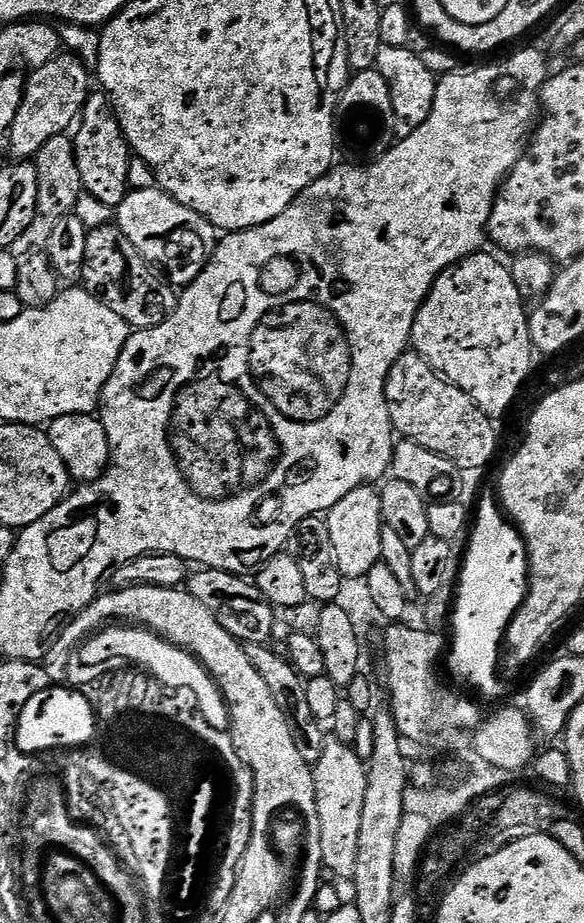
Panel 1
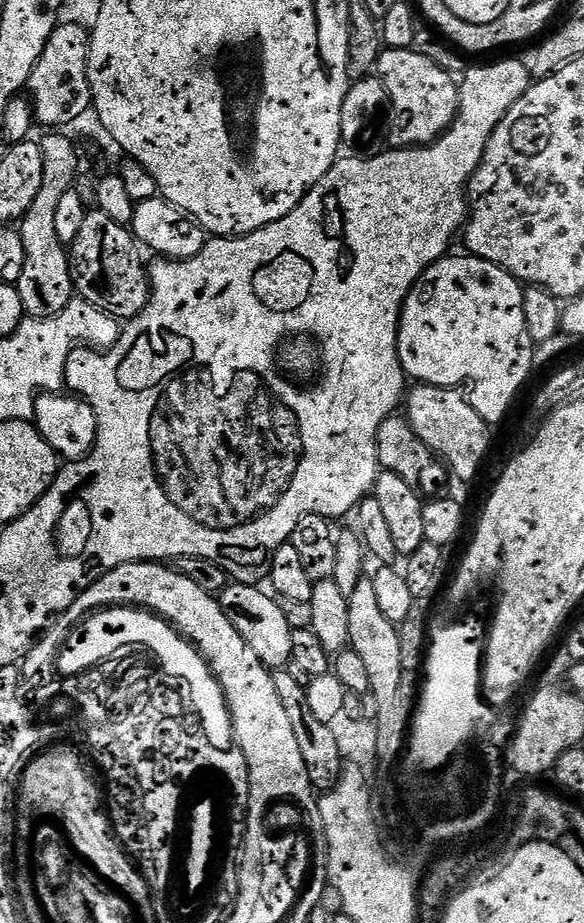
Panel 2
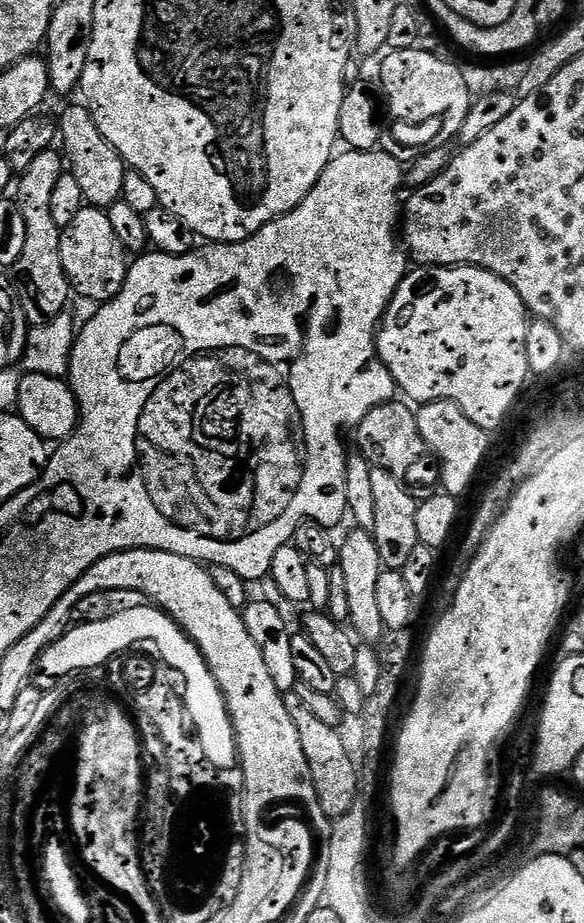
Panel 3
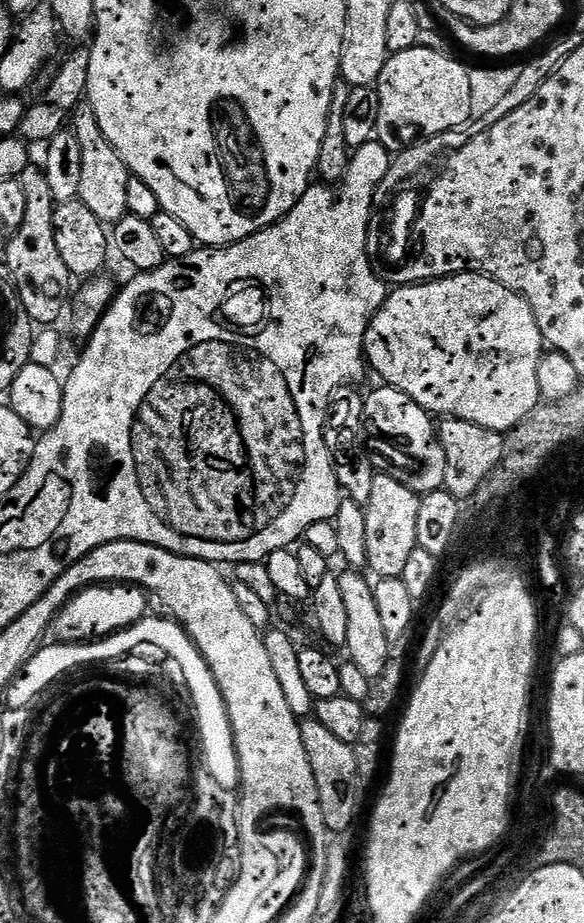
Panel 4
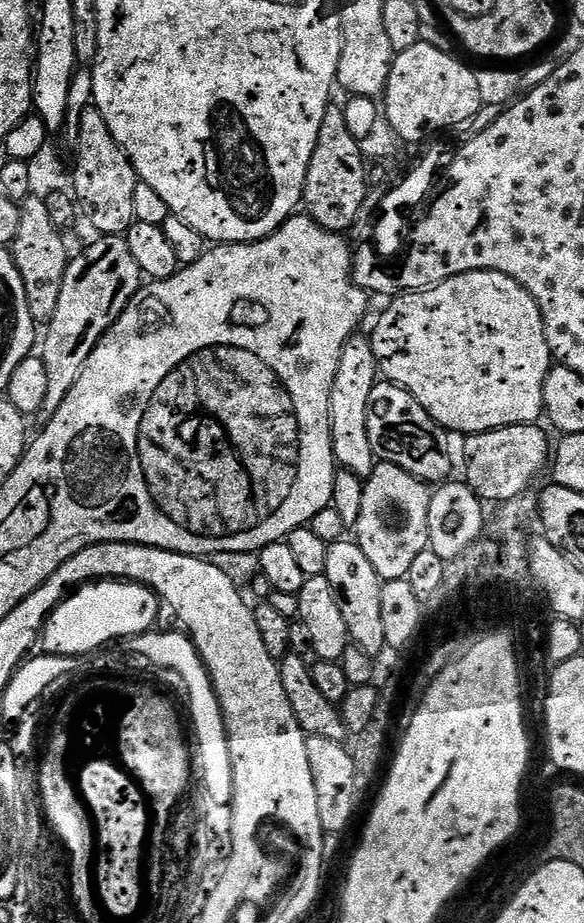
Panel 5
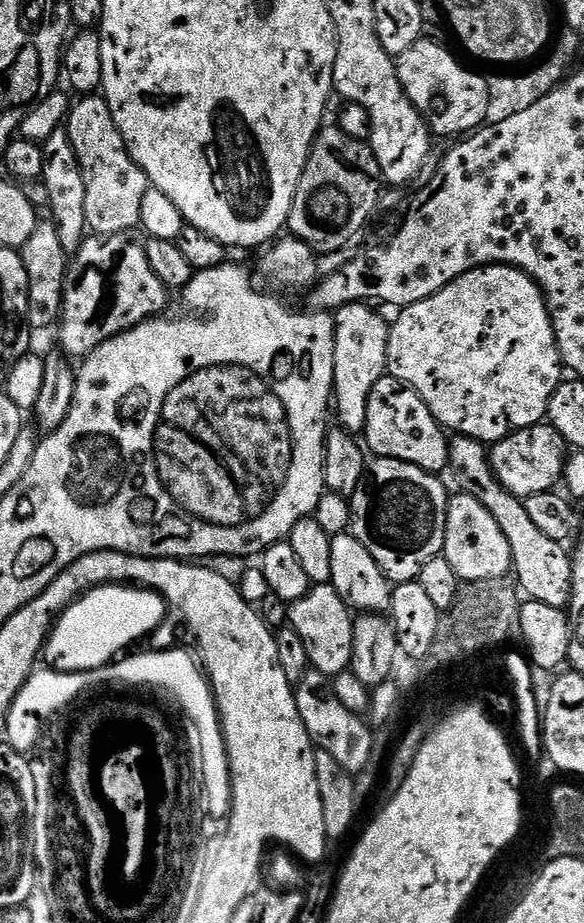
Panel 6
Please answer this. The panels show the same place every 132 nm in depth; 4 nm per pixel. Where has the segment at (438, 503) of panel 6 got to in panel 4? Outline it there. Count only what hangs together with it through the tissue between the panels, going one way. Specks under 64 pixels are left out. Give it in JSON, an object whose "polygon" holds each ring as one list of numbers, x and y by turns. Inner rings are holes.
{"polygon":[[378,474,374,478,374,490,370,490,370,502,364,505,366,514,367,567,373,568,377,577,398,576,406,570,406,561,418,546,418,506,421,497,403,479]]}

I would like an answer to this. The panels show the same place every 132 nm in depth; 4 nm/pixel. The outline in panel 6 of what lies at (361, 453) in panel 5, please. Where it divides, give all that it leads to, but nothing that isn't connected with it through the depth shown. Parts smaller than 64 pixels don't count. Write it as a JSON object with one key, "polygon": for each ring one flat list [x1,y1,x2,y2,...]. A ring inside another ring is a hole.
{"polygon":[[367,303,359,304,343,304,337,308,334,313,336,321,336,341,334,342,334,416,338,419,339,427,345,432,353,434,363,433,366,426,366,406,370,394,374,390,374,386,383,378,388,371,388,329,389,321,383,320,378,313,375,312,375,307,369,306]]}

